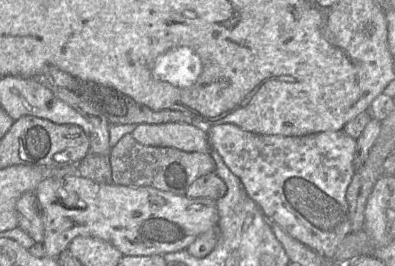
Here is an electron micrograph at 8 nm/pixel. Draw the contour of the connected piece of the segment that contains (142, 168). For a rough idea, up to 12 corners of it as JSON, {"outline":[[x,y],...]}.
{"outline":[[142,145],[108,153],[112,183],[185,195],[213,173],[210,152]]}

